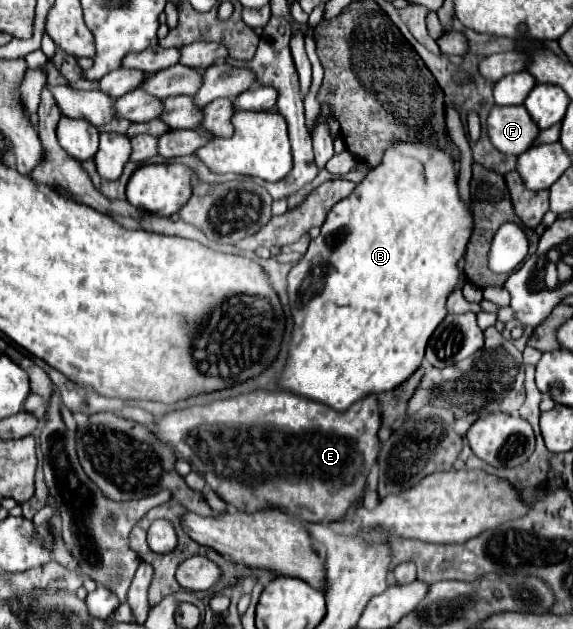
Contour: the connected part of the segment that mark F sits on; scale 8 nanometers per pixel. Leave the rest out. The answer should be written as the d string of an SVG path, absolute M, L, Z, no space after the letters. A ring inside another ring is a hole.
M494 105L488 115L488 137L490 143L506 155L524 153L536 139L538 127L526 113L524 105L498 107Z

